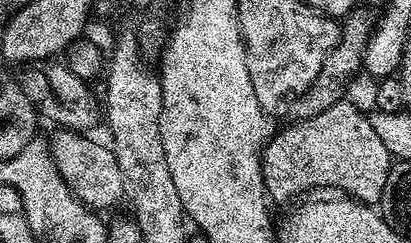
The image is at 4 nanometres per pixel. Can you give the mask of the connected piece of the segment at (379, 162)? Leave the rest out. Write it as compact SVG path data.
M347 98L341 99L333 106L329 106L329 110L321 110L321 114L317 114L313 118L288 123L288 128L281 129L272 140L270 137L270 139L264 143L263 154L261 157L263 161L263 187L268 197L270 197L274 203L276 200L277 203L283 204L290 198L290 196L295 196L298 192L305 191L306 188L340 188L340 190L343 191L340 193L346 194L348 197L361 200L363 203L372 206L378 205L381 194L385 190L385 178L389 174L393 158L389 154L389 150L385 150L385 142L381 142L381 138L377 138L377 130L373 130L368 113L366 111L363 113L357 105L350 104L349 101L350 99Z

